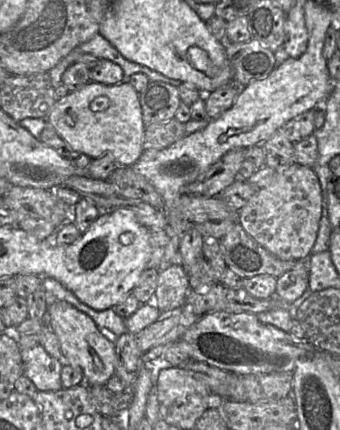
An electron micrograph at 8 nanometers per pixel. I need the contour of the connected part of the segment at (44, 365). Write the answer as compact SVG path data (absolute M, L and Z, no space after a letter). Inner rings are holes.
M42 345L20 350L23 374L35 385L37 391L58 391L61 384L63 360L51 357Z

